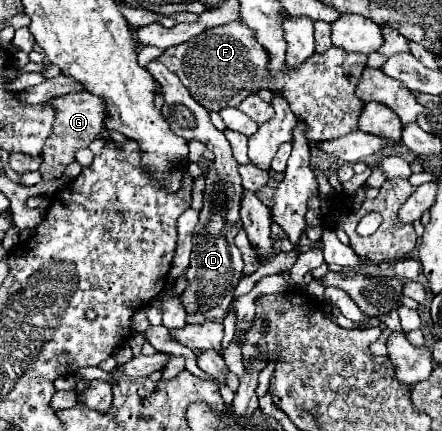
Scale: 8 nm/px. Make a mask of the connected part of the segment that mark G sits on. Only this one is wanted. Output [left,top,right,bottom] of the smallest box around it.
[40,90,108,180]

